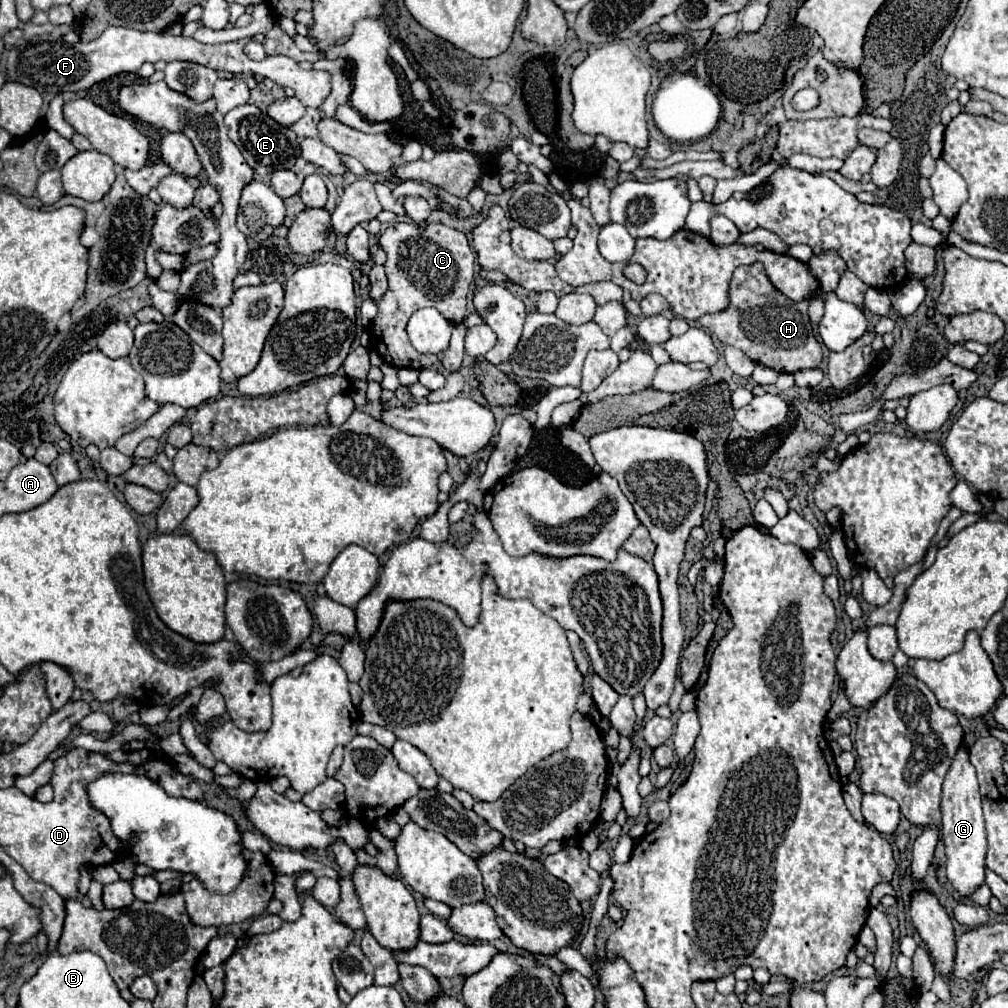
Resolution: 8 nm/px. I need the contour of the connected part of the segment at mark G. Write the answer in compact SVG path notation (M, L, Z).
M962 745L946 773L942 787L942 841L946 845L946 873L952 887L960 895L970 895L978 885L984 883L984 857L986 857L986 829L980 805L980 787L974 765L970 765L968 745Z

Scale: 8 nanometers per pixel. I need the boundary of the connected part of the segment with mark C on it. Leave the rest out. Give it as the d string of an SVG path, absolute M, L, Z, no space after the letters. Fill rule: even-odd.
M392 223L380 235L380 247L386 251L388 261L384 265L388 277L388 291L378 305L378 315L372 321L370 345L392 367L426 369L432 367L438 357L418 353L406 335L406 323L410 315L422 307L436 307L452 323L460 323L466 311L466 295L470 291L474 275L474 253L462 231L446 227L442 223Z

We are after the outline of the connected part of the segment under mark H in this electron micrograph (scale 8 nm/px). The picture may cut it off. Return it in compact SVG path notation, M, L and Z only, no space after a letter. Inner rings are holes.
M756 261L754 265L740 265L734 271L730 281L730 305L724 311L702 315L696 323L710 329L722 343L742 349L754 363L782 373L796 373L800 369L818 367L822 361L822 347L808 319L808 305L816 297L820 297L820 289L800 303L790 301L784 293L774 289L764 265Z

